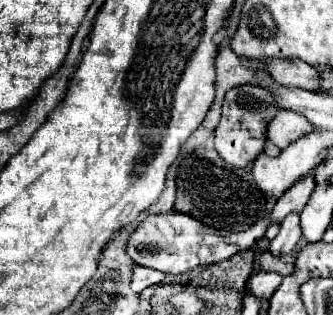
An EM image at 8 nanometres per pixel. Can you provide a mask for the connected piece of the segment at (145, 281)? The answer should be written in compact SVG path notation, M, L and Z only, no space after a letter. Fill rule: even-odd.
M135 266L133 268L133 278L131 278L131 288L135 292L141 292L153 284L159 284L163 282L165 274L157 272L157 270L149 270L149 268L143 268L143 266Z

